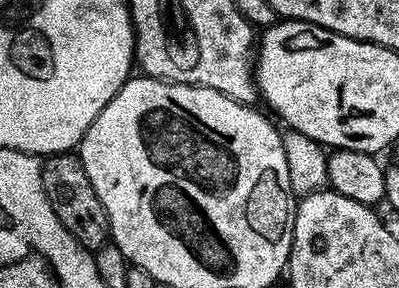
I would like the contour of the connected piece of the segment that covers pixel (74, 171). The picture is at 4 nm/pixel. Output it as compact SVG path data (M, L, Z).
M71 152L51 154L42 164L42 187L46 187L46 195L62 227L66 227L84 249L97 251L109 244L106 207L102 207L102 199L98 199L98 191L94 191L94 183L90 183L90 175L86 175L86 167L82 167L79 156Z

